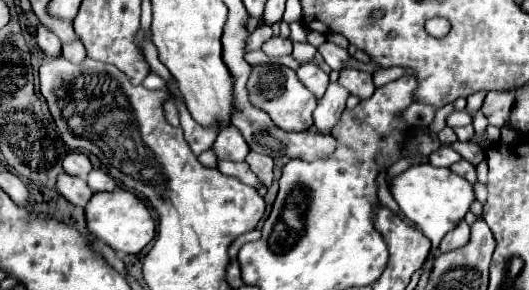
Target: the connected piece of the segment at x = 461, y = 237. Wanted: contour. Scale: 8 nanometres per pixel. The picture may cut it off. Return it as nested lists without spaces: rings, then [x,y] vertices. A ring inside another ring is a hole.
[[[463,221],[463,223],[459,223],[459,227],[457,227],[455,231],[449,231],[449,233],[441,239],[439,251],[441,251],[441,253],[447,253],[447,251],[453,251],[453,249],[459,249],[459,247],[463,247],[467,241],[469,241],[469,225]]]

